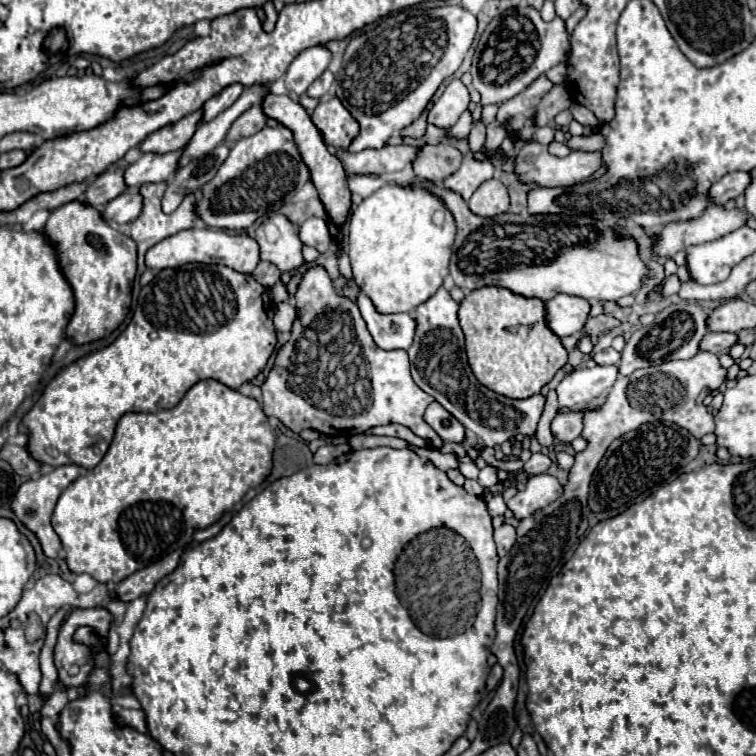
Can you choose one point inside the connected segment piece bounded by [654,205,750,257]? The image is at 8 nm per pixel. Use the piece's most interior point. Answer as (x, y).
(716, 221)

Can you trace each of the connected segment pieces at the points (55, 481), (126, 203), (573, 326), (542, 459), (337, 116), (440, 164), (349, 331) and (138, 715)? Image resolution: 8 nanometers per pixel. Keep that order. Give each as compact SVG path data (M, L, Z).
M64 465L64 467L56 467L52 469L50 473L46 475L40 475L38 479L28 479L16 493L14 501L12 501L12 509L14 513L18 515L18 519L38 535L40 543L42 543L42 549L46 553L46 557L56 557L58 551L62 549L62 543L60 543L60 537L56 535L56 531L52 529L50 525L50 517L52 517L52 511L56 507L56 501L58 497L62 495L62 491L80 477L80 467L78 465Z
M128 191L128 193L122 193L120 197L116 197L116 201L110 201L104 207L102 215L106 221L124 225L124 223L138 219L140 213L142 213L142 195L138 191Z
M556 295L550 301L546 301L544 307L546 325L560 339L582 331L590 311L590 303L576 295Z
M534 453L526 463L524 463L524 471L528 475L540 475L540 473L546 473L546 469L552 465L552 461L544 455L544 453Z
M338 97L322 99L312 111L312 121L322 131L326 145L338 149L346 149L360 131L358 121L348 113L348 109L344 109Z
M450 143L422 145L414 159L414 173L430 181L444 181L460 167L460 151Z
M322 265L304 271L294 299L296 319L290 339L278 347L274 367L262 383L264 413L278 417L294 433L316 429L330 437L352 437L376 425L400 423L438 449L442 439L422 417L434 399L412 381L408 353L384 351L374 343L356 301L336 293Z
M120 705L114 707L114 713L120 713L120 717L124 717L124 725L132 725L134 729L140 729L140 733L146 733L148 727L146 727L146 717L144 717L144 711L138 709L124 709Z

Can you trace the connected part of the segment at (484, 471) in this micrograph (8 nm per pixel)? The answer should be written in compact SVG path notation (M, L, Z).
M486 463L486 465L480 469L478 483L480 483L482 487L494 487L494 485L496 485L496 481L498 481L498 469Z

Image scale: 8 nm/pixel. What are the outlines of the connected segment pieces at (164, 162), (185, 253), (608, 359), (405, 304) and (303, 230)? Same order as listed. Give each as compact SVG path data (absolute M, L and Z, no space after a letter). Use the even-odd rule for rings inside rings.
M184 149L168 151L168 153L146 153L142 159L128 165L124 179L128 181L128 187L144 185L144 183L158 183L168 181L178 171L178 161L182 157Z
M186 229L176 235L166 237L164 241L156 243L146 253L146 267L150 269L168 269L184 263L200 263L207 265L225 265L236 269L238 273L252 273L260 261L258 243L248 235L228 235L216 229Z
M612 347L604 349L604 351L596 351L592 355L592 359L598 363L598 365L616 365L616 361L620 361L620 353L614 351Z
M384 185L374 191L370 197L362 199L362 203L352 211L350 219L350 235L348 235L348 255L352 263L354 281L372 297L372 303L380 313L408 313L436 293L448 275L448 263L452 255L452 245L456 237L456 223L450 209L444 201L432 191L416 185Z
M310 217L300 225L300 241L318 249L320 253L328 251L332 245L332 235L328 229L328 223L318 217Z

